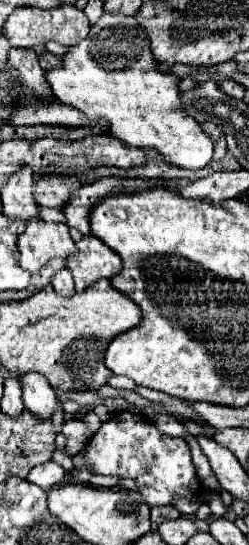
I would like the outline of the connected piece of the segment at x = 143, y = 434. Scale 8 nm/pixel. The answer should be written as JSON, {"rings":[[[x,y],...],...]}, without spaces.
{"rings":[[[129,409],[115,413],[105,421],[85,449],[73,457],[73,463],[75,469],[91,469],[97,475],[133,479],[149,507],[173,505],[175,499],[199,495],[203,489],[185,439],[163,435],[149,419]]]}

